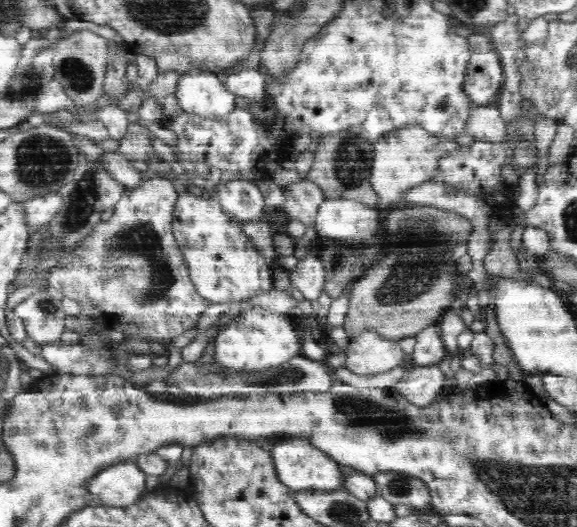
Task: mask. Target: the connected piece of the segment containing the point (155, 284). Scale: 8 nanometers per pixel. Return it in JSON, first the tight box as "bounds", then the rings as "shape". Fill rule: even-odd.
{"bounds":[47,176,212,349],"shape":[[[160,176],[151,177],[144,182],[141,182],[135,189],[124,188],[120,199],[113,207],[113,215],[109,218],[108,221],[99,222],[91,231],[85,239],[82,239],[78,244],[79,247],[74,249],[74,258],[69,265],[57,266],[53,268],[49,273],[47,273],[47,285],[55,287],[64,294],[64,297],[74,300],[77,304],[81,306],[81,315],[88,317],[93,321],[94,327],[93,331],[90,334],[85,334],[84,336],[80,335],[80,343],[95,349],[95,347],[106,347],[105,341],[111,340],[109,335],[104,335],[108,330],[119,331],[119,333],[124,333],[128,338],[137,335],[145,341],[159,341],[161,345],[169,348],[174,339],[177,339],[179,335],[183,335],[187,329],[194,327],[199,321],[201,313],[209,307],[212,303],[207,299],[201,298],[201,295],[197,294],[195,290],[195,285],[191,282],[189,278],[189,268],[187,268],[187,262],[185,262],[185,256],[181,253],[181,248],[177,244],[177,240],[171,231],[171,217],[173,217],[173,211],[175,211],[175,203],[177,201],[178,193],[175,192],[173,188],[173,183],[169,179],[162,178]]]}

